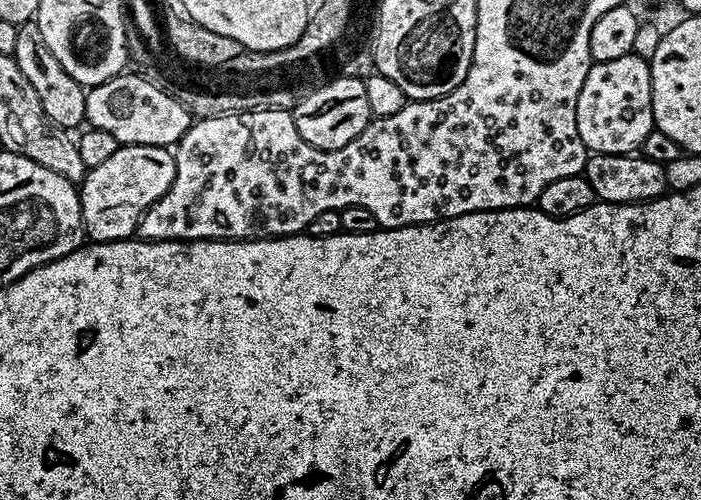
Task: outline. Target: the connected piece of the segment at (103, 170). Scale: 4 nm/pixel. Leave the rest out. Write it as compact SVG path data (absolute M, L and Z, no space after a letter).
M125 144L107 162L102 162L102 166L87 169L78 184L85 237L92 242L114 242L135 237L140 219L150 206L154 206L154 202L158 202L158 198L162 198L162 194L166 194L166 190L170 190L175 173L176 157L168 148L141 144Z

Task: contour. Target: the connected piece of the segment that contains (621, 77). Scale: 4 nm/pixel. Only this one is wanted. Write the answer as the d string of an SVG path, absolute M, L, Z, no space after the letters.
M629 54L622 58L614 58L614 62L593 63L592 69L586 74L586 82L582 82L582 94L578 94L578 106L576 107L576 117L578 118L578 134L582 142L587 146L589 153L605 152L606 154L618 154L626 156L643 149L646 138L654 129L652 123L652 70L649 61L643 56Z

